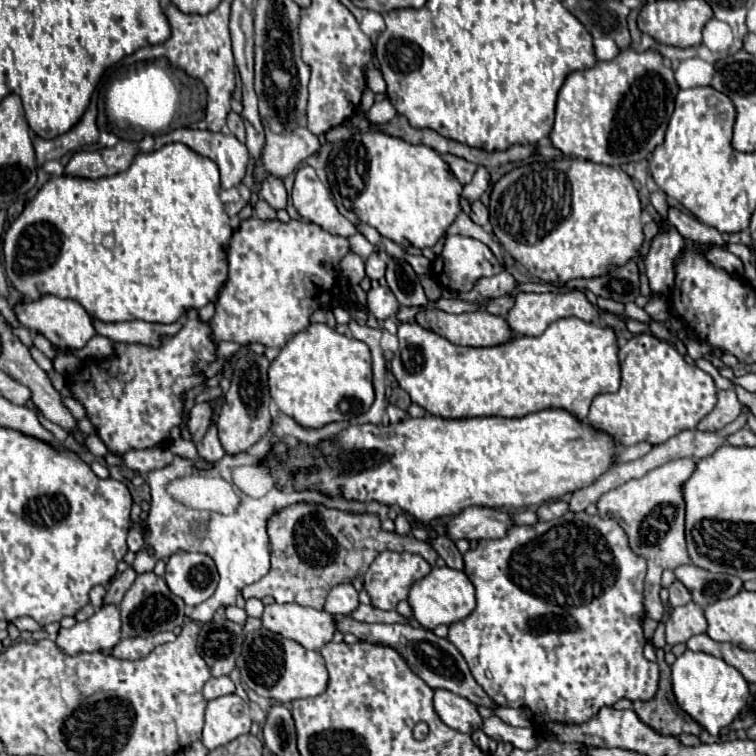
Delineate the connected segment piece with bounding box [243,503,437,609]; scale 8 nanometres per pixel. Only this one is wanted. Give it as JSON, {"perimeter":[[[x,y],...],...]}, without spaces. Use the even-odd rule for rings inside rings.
{"perimeter":[[[293,503],[279,511],[275,511],[267,519],[267,535],[271,543],[271,569],[269,573],[243,589],[243,597],[263,599],[271,595],[277,603],[299,603],[313,609],[323,609],[327,593],[341,583],[351,583],[369,569],[373,559],[389,549],[389,551],[409,551],[421,555],[431,567],[437,561],[437,553],[431,545],[415,539],[413,535],[399,535],[397,531],[383,531],[381,519],[373,513],[351,513],[329,509],[325,505],[309,505],[309,503]],[[325,581],[325,595],[303,595],[309,593],[315,585]]]}

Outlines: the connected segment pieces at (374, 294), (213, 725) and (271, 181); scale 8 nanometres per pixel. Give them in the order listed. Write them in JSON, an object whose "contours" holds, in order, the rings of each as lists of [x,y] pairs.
{"contours":[[[[381,285],[371,287],[371,291],[367,293],[367,305],[369,305],[369,311],[379,321],[383,321],[387,317],[393,317],[399,311],[397,297],[391,293],[389,287],[381,287]]],[[[235,693],[217,697],[205,707],[205,727],[203,727],[203,745],[215,749],[227,745],[239,735],[249,733],[251,717],[249,705]]],[[[269,177],[267,181],[263,181],[261,189],[259,189],[259,195],[275,209],[285,209],[285,203],[287,203],[287,191],[283,187],[283,181],[279,181],[277,177]]]]}

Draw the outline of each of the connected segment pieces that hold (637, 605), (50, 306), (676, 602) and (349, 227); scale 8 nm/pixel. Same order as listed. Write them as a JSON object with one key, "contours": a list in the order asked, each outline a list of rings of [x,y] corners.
{"contours":[[[[567,511],[563,517],[547,521],[547,523],[535,523],[535,525],[513,525],[507,529],[507,535],[501,539],[489,539],[479,541],[475,549],[469,549],[463,555],[463,571],[475,585],[475,609],[461,621],[455,621],[449,625],[451,643],[459,649],[459,653],[465,657],[475,681],[483,687],[483,691],[499,705],[499,707],[525,707],[533,713],[533,721],[537,725],[547,723],[565,723],[565,725],[579,725],[593,719],[601,707],[611,707],[615,701],[627,697],[631,701],[649,701],[655,697],[659,689],[659,667],[657,663],[651,663],[643,657],[645,637],[641,623],[645,619],[643,609],[643,579],[647,573],[647,563],[643,557],[635,557],[627,545],[627,535],[619,527],[617,521],[603,519],[599,515],[587,515],[583,513],[571,513]]],[[[41,295],[39,299],[35,301],[23,301],[23,303],[17,303],[13,307],[13,313],[17,317],[17,321],[31,329],[31,331],[37,331],[41,335],[45,335],[53,345],[57,347],[85,347],[85,343],[97,335],[95,329],[93,329],[93,323],[91,323],[91,317],[87,315],[87,311],[73,299],[61,299],[61,297],[55,297],[55,295]]],[[[675,581],[671,587],[669,587],[669,599],[667,603],[663,605],[665,607],[665,613],[661,617],[661,621],[665,623],[669,619],[669,611],[673,611],[675,607],[681,607],[681,605],[687,605],[691,601],[691,595],[687,593],[687,589],[683,589],[683,585],[679,585],[679,581]]],[[[311,165],[297,169],[291,199],[299,215],[321,229],[341,237],[351,237],[351,233],[357,233],[355,225],[339,213],[333,199],[329,197],[329,189],[321,183]]]]}

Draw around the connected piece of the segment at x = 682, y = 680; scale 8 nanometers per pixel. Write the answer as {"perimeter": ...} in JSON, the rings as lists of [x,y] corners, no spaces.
{"perimeter":[[[685,651],[677,661],[671,665],[673,669],[673,693],[677,705],[689,713],[703,729],[711,735],[717,735],[723,727],[727,727],[747,705],[749,687],[743,675],[729,663],[719,657],[711,657],[707,653]]]}

